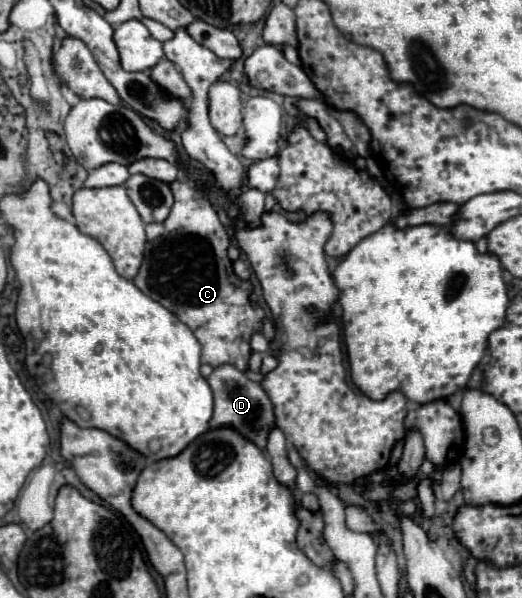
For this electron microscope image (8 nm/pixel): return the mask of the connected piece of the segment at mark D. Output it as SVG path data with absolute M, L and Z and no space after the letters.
M220 365L218 369L214 369L212 375L208 377L208 385L214 393L214 413L210 419L210 427L214 427L214 429L216 427L234 427L246 439L250 439L260 449L264 449L268 433L274 427L274 411L272 411L272 403L266 395L266 391L262 389L262 385L250 381L240 369L232 367L232 365L224 365L224 367Z

